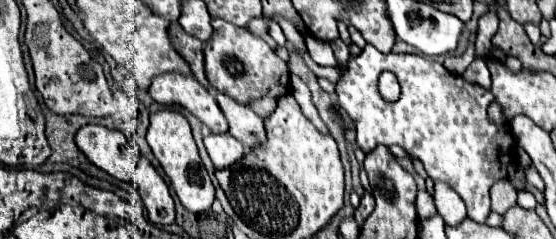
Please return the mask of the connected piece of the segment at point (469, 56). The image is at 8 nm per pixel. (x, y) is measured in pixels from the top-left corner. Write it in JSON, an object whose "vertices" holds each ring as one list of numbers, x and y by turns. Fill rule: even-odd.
{"vertices":[[474,36,470,38,470,46,468,46,468,50,466,50,462,56,454,56,452,60,446,60,444,66,446,66,450,72,454,72,454,74,460,76,460,74,472,64,472,60,474,60]]}

